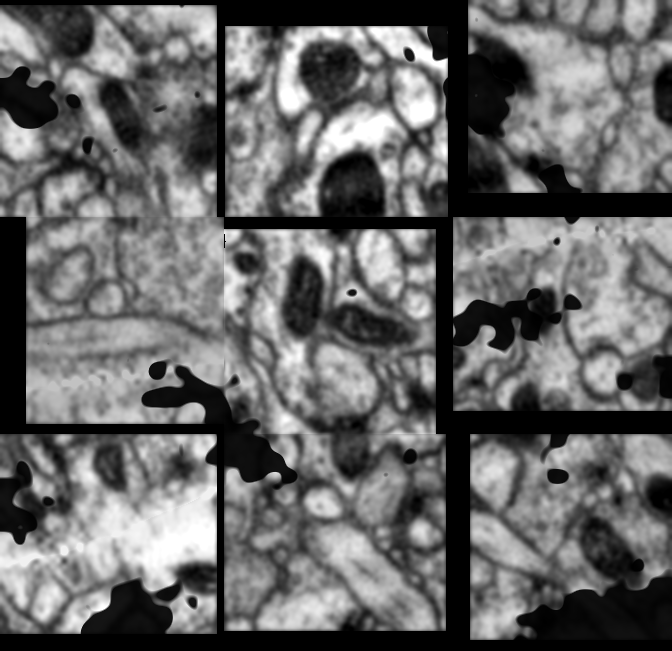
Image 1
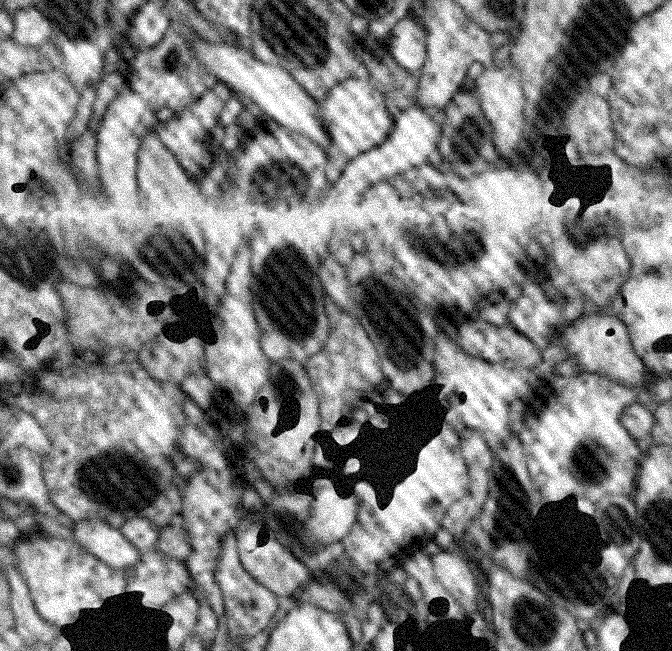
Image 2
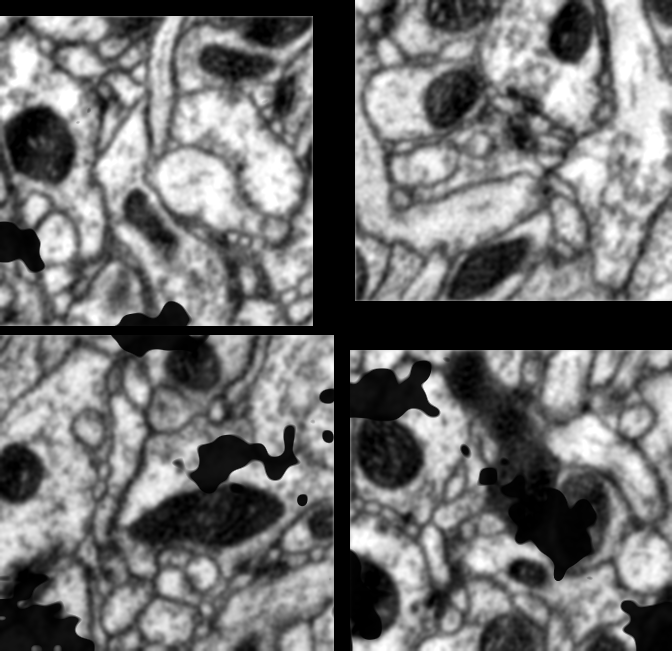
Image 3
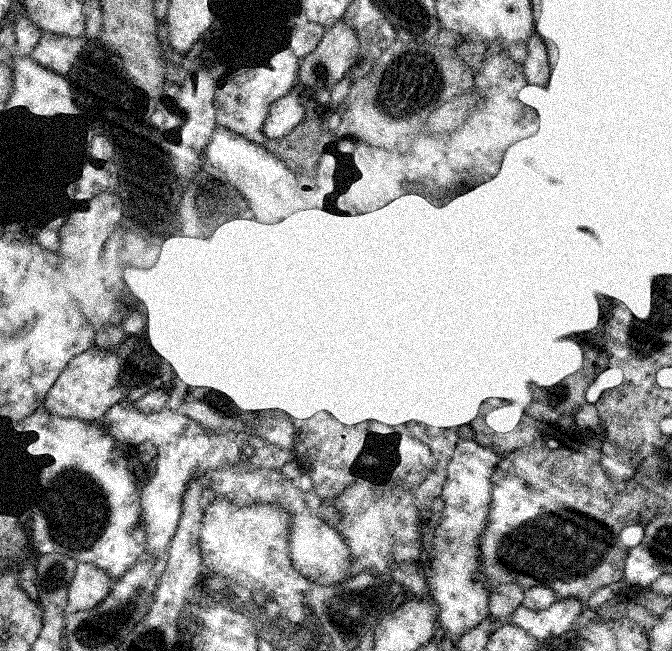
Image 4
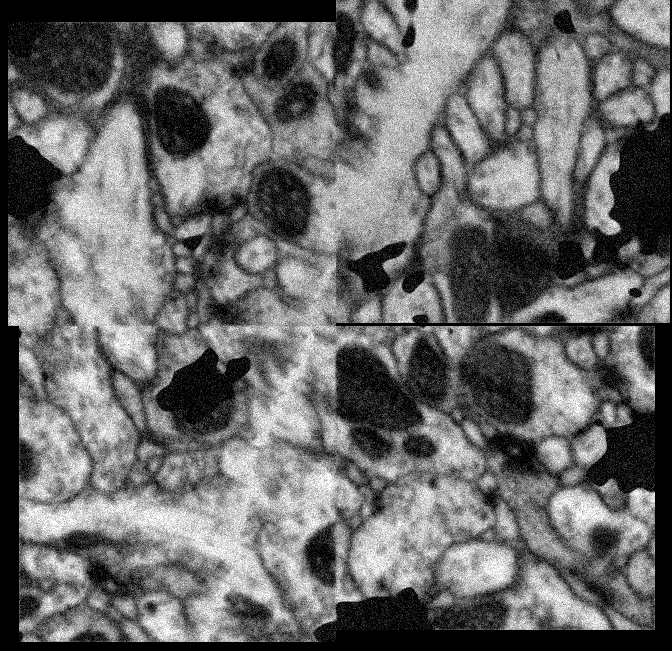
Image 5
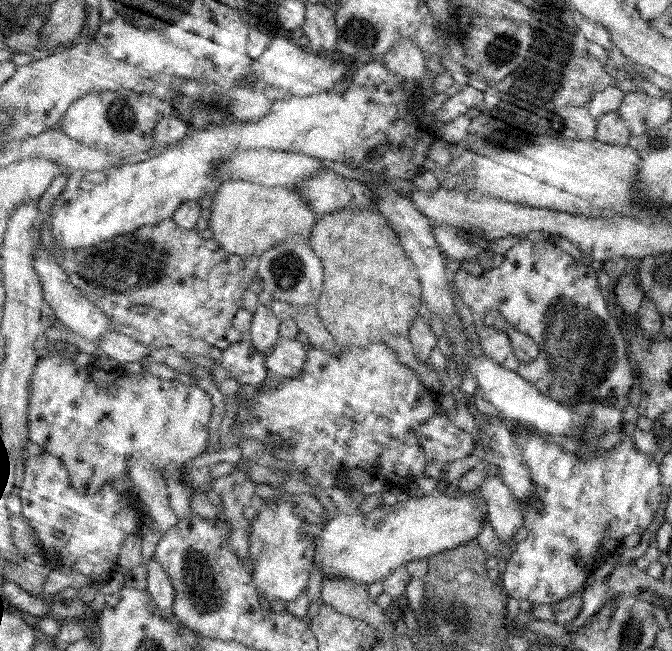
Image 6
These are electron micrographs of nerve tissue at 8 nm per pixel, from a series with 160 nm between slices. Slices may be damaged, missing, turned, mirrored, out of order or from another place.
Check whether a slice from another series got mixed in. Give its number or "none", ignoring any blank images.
6

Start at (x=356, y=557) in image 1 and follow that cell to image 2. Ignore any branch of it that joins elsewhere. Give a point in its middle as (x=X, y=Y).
(x=159, y=180)

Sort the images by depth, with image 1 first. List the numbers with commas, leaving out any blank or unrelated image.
1, 2, 4, 3, 5

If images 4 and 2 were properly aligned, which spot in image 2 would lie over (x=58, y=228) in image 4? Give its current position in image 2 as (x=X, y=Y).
(x=636, y=176)

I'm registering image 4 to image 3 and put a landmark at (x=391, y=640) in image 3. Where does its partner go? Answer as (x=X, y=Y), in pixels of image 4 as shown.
(x=37, y=344)

